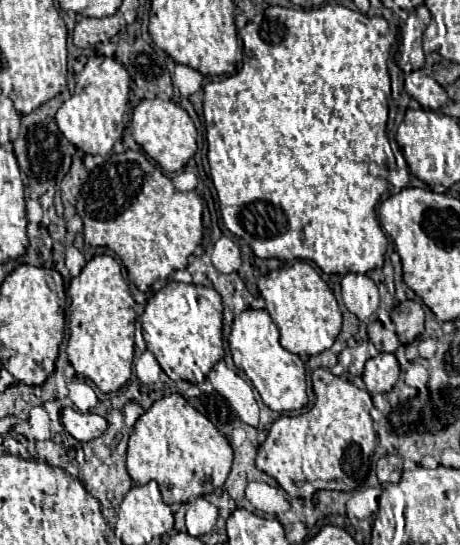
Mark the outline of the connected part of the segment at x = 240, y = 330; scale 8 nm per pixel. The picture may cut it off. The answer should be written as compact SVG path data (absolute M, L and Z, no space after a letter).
M245 310L241 312L229 334L229 348L235 366L245 372L245 376L257 388L261 400L277 412L301 410L307 404L306 370L303 360L297 354L287 352L279 344L279 330L273 324L267 310Z

